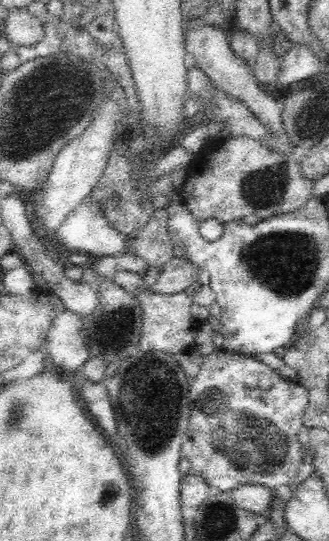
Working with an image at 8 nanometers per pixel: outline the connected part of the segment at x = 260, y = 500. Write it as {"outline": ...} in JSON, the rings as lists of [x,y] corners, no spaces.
{"outline":[[[249,483],[236,486],[230,495],[236,507],[256,515],[268,514],[271,504],[277,501],[269,487]]]}

